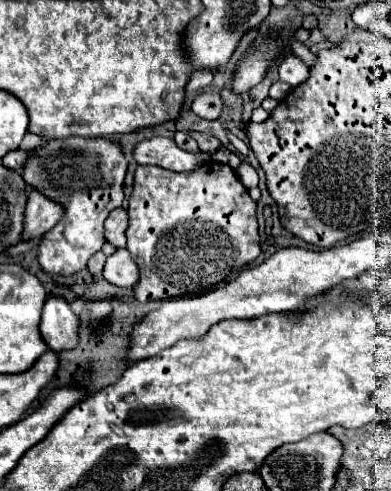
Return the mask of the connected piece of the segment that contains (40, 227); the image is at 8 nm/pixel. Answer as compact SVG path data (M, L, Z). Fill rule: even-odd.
M33 189L29 193L29 201L27 201L27 209L25 209L25 239L33 239L39 237L43 233L47 233L51 227L55 227L65 215L65 209L61 203L45 197L41 191Z

